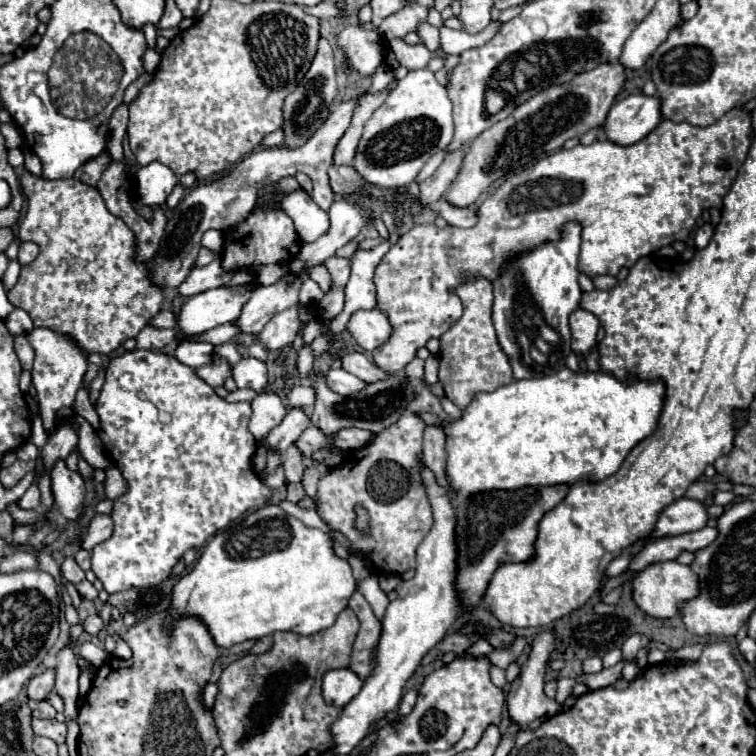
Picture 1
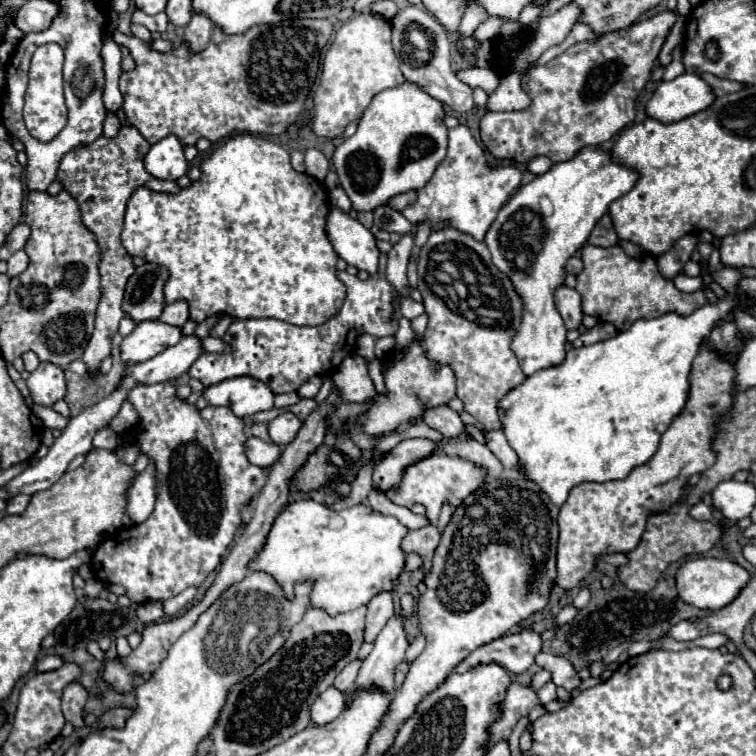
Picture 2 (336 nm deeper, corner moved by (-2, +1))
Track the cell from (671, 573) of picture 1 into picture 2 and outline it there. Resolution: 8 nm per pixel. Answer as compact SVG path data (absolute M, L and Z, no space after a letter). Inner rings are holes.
M696 558L696 560L688 560L676 574L676 588L680 598L690 604L696 606L700 610L720 610L724 606L728 606L738 594L740 590L748 584L750 580L750 572L746 568L742 568L740 564L732 562L732 560L720 560L720 558Z

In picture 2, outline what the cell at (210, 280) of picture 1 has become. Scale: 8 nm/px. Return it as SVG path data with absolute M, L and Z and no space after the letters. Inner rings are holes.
M184 300L166 304L162 310L162 316L158 320L168 322L170 326L182 326L188 320L188 304Z

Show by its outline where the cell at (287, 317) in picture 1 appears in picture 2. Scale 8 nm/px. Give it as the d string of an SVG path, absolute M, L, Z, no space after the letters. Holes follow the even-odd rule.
M336 272L336 276L346 284L348 292L346 292L346 300L340 308L340 312L330 318L328 322L320 324L320 326L296 326L296 324L288 324L276 318L259 318L247 320L235 320L226 334L223 336L224 341L232 347L232 352L228 354L202 354L188 370L188 374L196 380L200 380L204 386L212 386L218 384L222 380L228 378L236 378L236 376L252 376L258 378L260 382L266 382L266 386L274 392L274 394L286 394L286 392L296 392L304 380L312 378L312 376L330 376L336 372L336 368L340 366L340 362L355 352L356 342L360 334L370 334L376 338L384 338L384 336L394 336L398 330L398 318L394 316L396 308L394 308L394 288L390 286L390 282L386 278L368 278L368 280L360 280L358 276L350 276L348 272Z

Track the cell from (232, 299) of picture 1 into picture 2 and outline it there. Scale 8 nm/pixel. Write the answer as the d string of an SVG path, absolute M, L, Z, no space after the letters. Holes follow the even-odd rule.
M160 320L140 322L128 336L124 336L120 346L120 356L126 364L138 364L178 344L180 338L182 334L180 328L176 326L168 326Z

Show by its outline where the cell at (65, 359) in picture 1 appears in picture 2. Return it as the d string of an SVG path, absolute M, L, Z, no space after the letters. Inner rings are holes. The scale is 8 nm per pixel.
M42 362L26 380L30 396L36 404L42 406L52 406L56 400L64 398L66 394L66 380L64 380L64 372L50 364L50 362Z

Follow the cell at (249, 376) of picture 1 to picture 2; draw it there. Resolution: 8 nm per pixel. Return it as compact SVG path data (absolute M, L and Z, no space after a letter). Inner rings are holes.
M252 376L230 378L228 382L208 386L204 390L204 398L210 406L228 406L238 418L246 418L274 406L272 390Z

